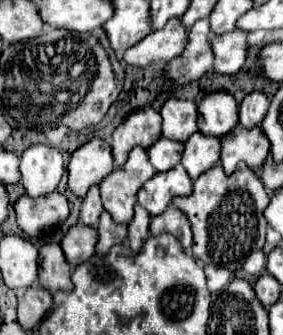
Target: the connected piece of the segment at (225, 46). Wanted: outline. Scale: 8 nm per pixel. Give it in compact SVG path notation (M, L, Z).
M235 29L225 35L211 37L211 45L215 51L215 65L213 69L223 75L235 75L247 61L249 45L247 45L247 33L241 29Z

